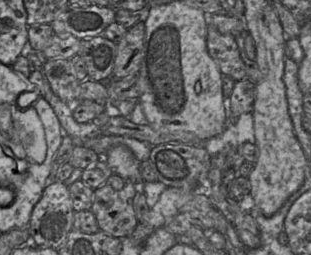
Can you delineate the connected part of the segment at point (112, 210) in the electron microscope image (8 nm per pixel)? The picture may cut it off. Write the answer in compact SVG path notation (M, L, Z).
M116 174L94 190L91 212L100 231L119 239L132 235L139 223L133 206L137 193L138 185Z

